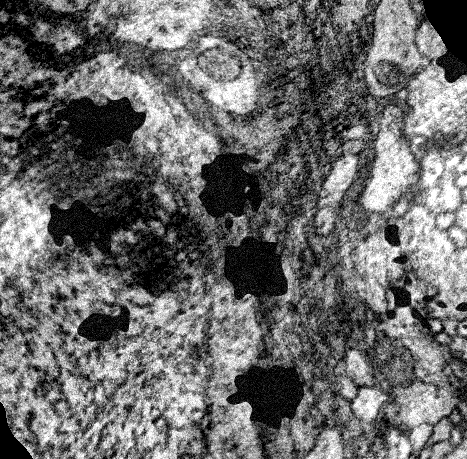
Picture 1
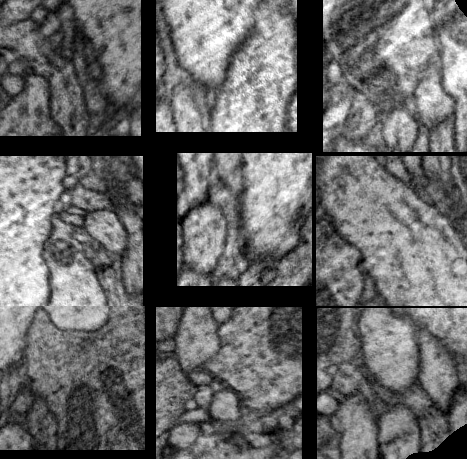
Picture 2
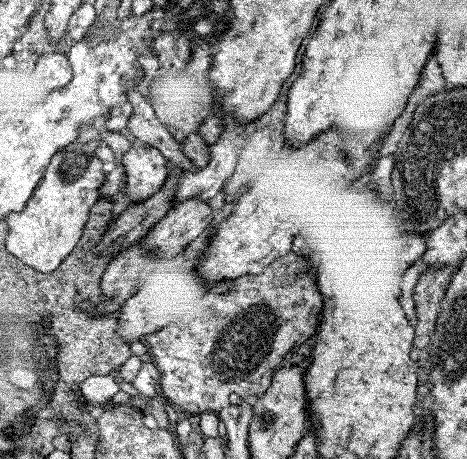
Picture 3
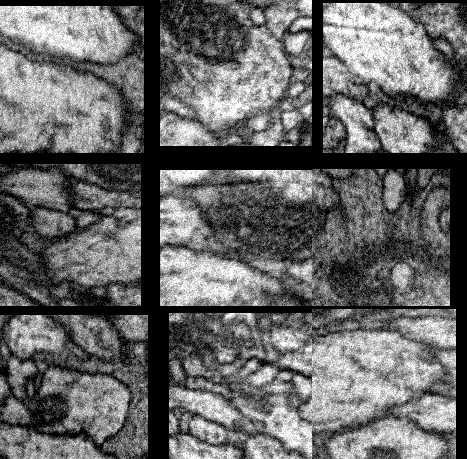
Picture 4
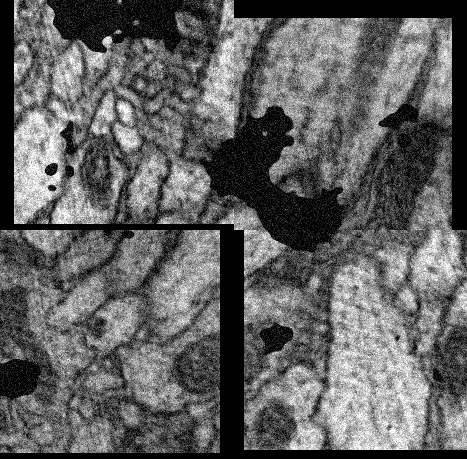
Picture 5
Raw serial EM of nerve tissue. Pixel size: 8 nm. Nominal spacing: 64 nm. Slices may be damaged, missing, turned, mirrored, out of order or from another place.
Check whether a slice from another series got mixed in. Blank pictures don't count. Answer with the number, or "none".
1

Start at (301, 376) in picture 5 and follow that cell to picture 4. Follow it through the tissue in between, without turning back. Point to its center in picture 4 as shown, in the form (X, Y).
(387, 447)

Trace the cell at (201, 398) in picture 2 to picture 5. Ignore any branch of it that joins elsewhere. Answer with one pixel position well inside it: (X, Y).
(98, 383)

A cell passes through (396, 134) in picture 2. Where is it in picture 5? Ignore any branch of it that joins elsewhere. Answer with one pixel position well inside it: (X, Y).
(393, 264)

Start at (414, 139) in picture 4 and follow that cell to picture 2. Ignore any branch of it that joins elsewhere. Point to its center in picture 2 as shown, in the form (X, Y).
(205, 234)

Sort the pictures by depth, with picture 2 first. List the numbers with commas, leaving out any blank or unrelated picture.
2, 3, 4, 5

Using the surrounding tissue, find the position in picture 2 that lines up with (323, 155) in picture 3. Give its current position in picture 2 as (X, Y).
(246, 87)

